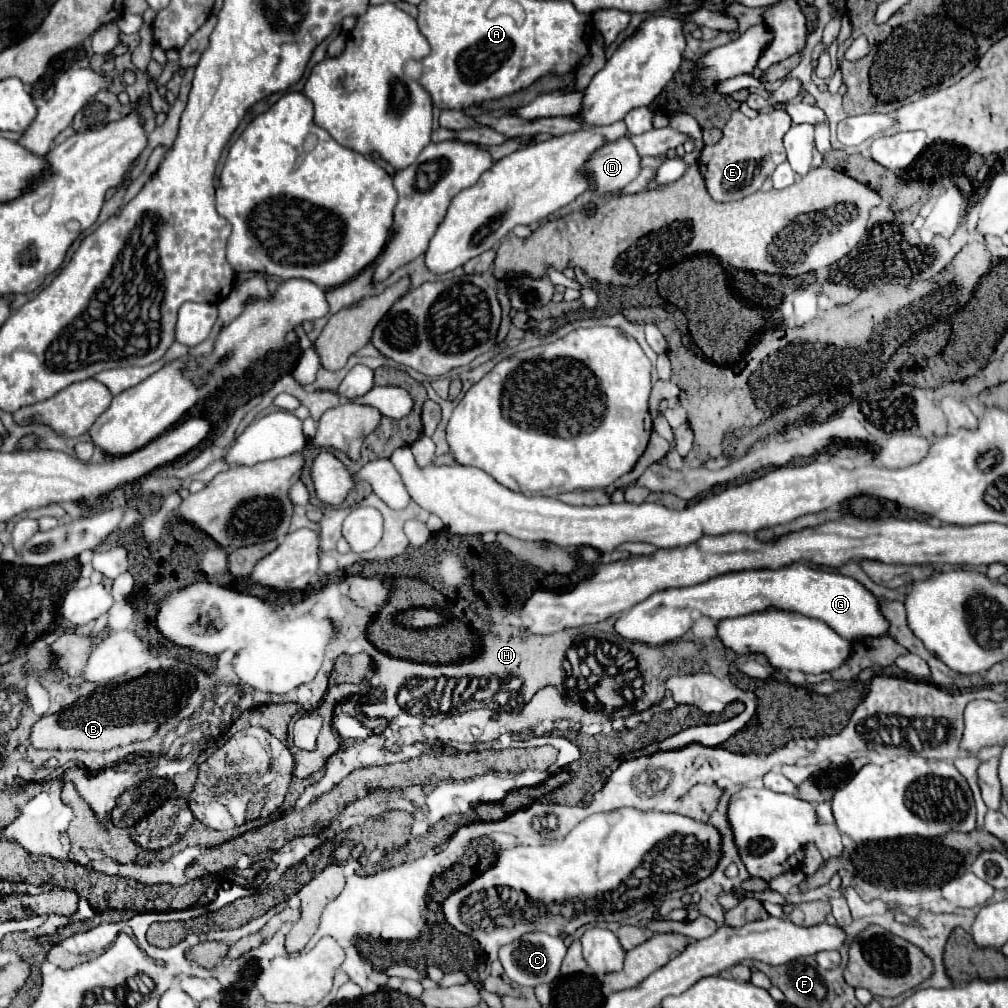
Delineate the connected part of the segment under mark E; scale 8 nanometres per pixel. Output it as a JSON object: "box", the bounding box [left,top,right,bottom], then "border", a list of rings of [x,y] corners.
{"box":[698,108,792,202],"border":[[[782,108],[760,110],[756,118],[748,118],[740,110],[732,112],[730,120],[722,128],[720,142],[706,146],[700,154],[698,164],[706,180],[708,194],[716,202],[730,202],[758,192],[762,182],[768,176],[772,176],[778,164],[786,160],[782,138],[790,130],[790,126],[792,126],[792,118]]]}

